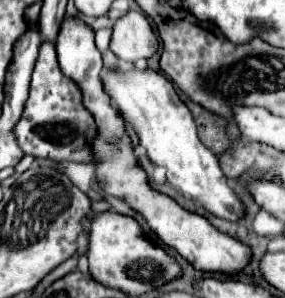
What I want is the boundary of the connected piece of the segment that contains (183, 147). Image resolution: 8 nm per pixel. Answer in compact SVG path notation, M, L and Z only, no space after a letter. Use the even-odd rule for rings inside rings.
M137 68L119 72L103 70L103 84L107 94L125 114L125 120L133 124L149 160L155 166L163 166L167 170L167 182L175 190L189 194L193 200L199 200L205 210L223 220L239 222L245 216L245 206L239 196L229 188L215 154L205 148L197 138L195 120L189 108L177 96L173 84L163 74L155 70L141 72Z

